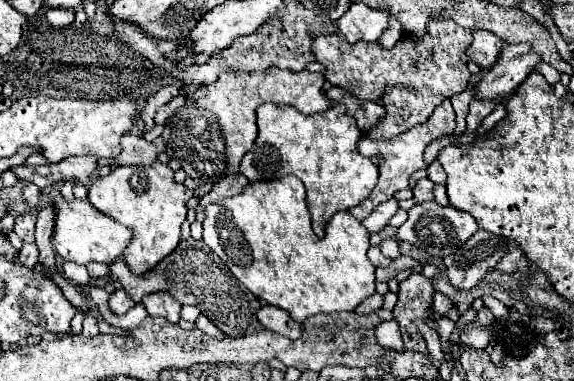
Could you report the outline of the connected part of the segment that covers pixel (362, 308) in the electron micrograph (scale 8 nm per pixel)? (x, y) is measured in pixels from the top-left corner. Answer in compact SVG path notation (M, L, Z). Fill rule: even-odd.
M374 294L372 298L364 300L364 302L362 302L362 304L356 308L356 312L358 312L358 314L370 314L370 312L380 310L380 308L382 308L382 304L384 304L384 296Z

